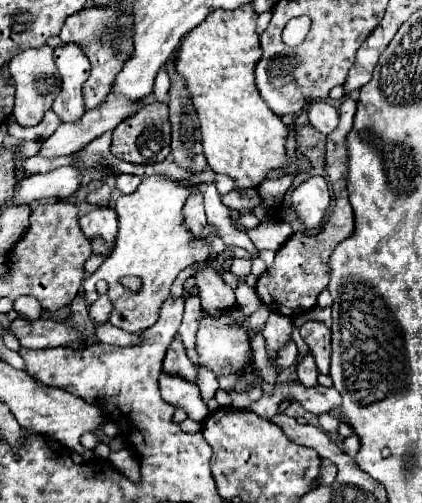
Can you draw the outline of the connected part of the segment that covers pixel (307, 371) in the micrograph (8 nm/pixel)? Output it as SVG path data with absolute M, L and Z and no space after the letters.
M306 354L298 364L296 364L296 372L298 372L298 380L306 386L314 386L316 384L316 376L318 376L318 368L314 364L312 354Z

